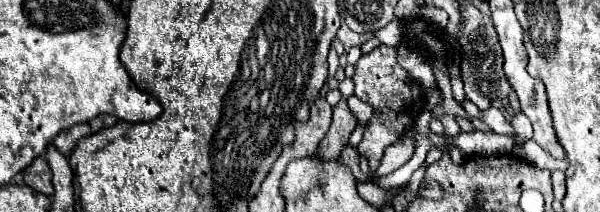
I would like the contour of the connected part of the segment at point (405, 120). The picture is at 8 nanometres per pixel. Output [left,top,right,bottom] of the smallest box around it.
[352,45,424,173]

